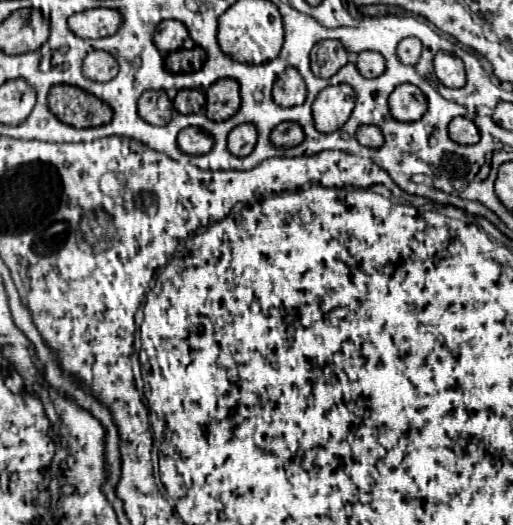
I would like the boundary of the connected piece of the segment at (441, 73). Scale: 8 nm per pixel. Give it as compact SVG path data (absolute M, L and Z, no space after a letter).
M438 52L434 56L434 74L448 88L462 88L466 84L462 60L448 52Z

